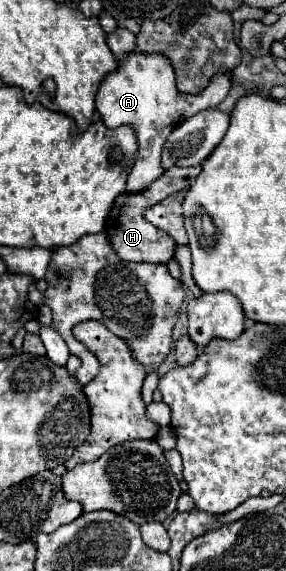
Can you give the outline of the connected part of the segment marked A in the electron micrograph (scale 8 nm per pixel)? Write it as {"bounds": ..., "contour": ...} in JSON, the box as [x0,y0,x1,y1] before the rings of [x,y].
{"bounds":[96,51,230,193],"contour":[[[142,51],[128,53],[126,59],[122,59],[118,67],[102,79],[100,89],[96,93],[96,109],[106,127],[116,129],[124,123],[130,123],[140,143],[136,163],[128,175],[126,191],[142,193],[144,189],[148,189],[150,183],[154,183],[164,173],[160,165],[160,151],[172,129],[178,127],[188,117],[196,115],[198,111],[216,107],[228,95],[228,91],[230,91],[230,77],[226,73],[218,73],[210,79],[210,85],[202,93],[198,95],[178,93],[174,85],[174,69],[168,57],[164,57],[162,53],[142,53]]]}

